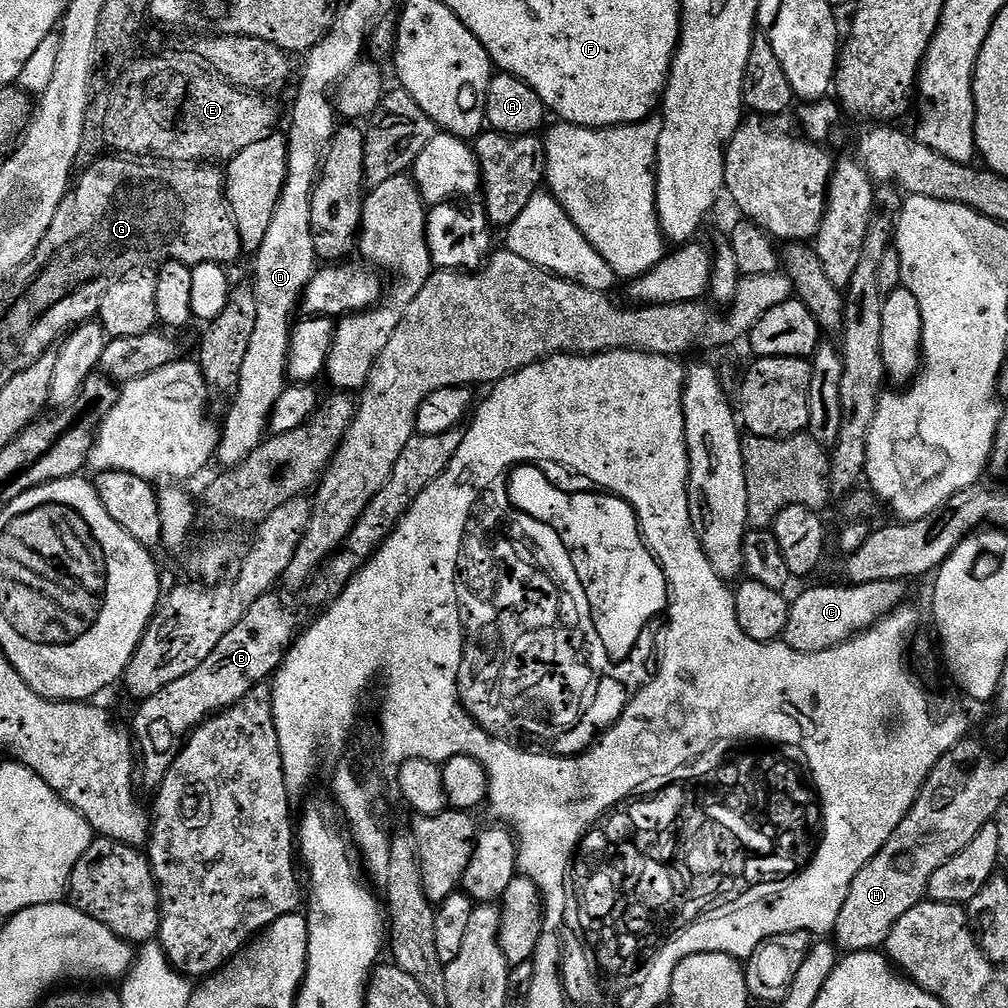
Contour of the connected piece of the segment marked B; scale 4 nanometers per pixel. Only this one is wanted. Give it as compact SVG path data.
M276 594L258 598L258 602L242 614L242 622L214 646L214 654L210 654L206 662L190 670L190 674L182 674L178 682L170 682L170 686L158 690L158 694L139 701L137 708L140 709L130 723L130 732L138 749L138 772L143 787L145 784L151 790L159 789L189 736L205 720L232 708L246 698L250 690L275 677L297 636L296 616Z

